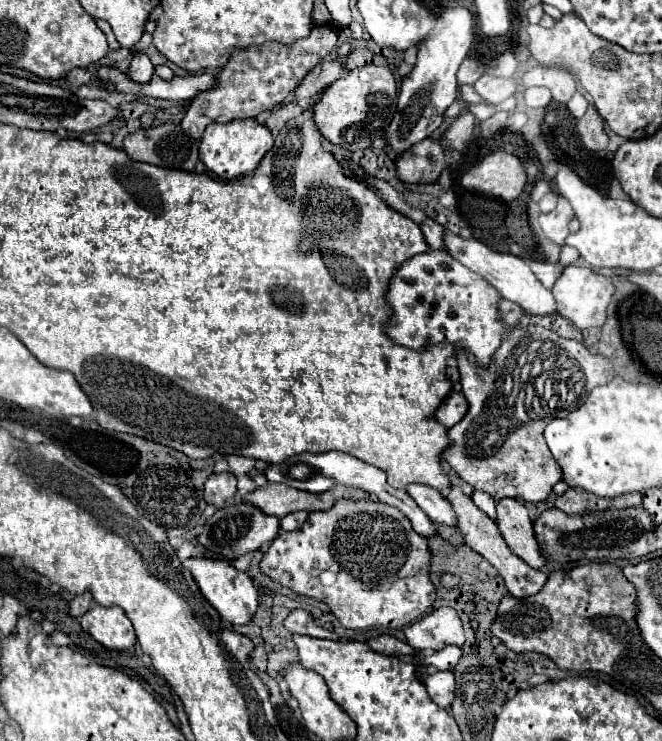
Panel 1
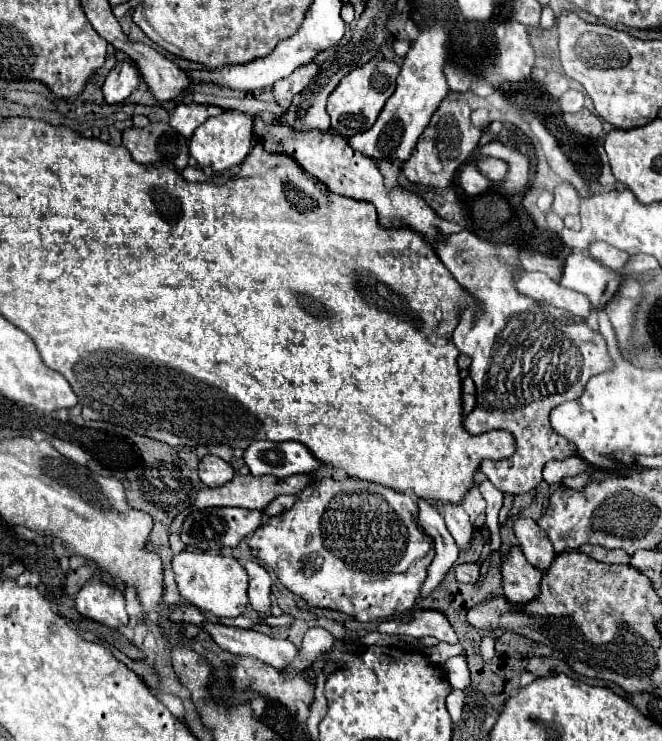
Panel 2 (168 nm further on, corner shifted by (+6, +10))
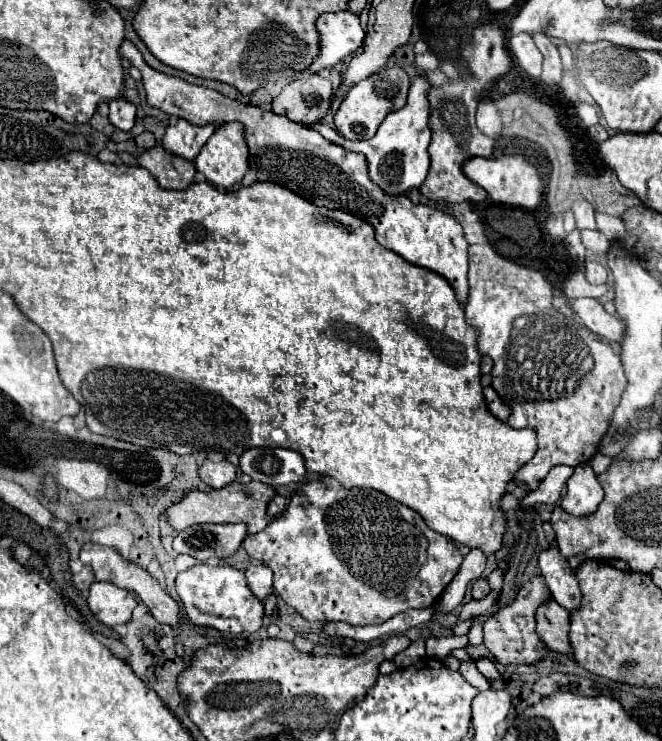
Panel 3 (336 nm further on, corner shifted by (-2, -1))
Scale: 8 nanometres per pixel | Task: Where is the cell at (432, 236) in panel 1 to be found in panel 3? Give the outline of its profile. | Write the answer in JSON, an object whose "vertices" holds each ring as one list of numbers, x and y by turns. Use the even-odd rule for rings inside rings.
{"vertices":[[491,245,469,247,469,301,465,305,465,317,469,325,479,329,479,351,495,361,491,371,493,389,513,411,509,417,509,427,531,427,537,431,539,449,535,459,519,469,515,481,519,485,527,483,533,491,545,479,551,467,577,467,587,463,593,453,597,453,597,445,609,429,611,415,627,385,621,365,621,345,601,339,587,327,581,327,561,315,553,307,553,287,543,273,501,257]]}

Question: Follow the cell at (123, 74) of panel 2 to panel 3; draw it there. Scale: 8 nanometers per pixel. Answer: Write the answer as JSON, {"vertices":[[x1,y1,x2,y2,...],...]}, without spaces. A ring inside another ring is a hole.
{"vertices":[[125,99,111,101,109,103,109,121,121,131,131,131,131,127,135,125,135,105]]}

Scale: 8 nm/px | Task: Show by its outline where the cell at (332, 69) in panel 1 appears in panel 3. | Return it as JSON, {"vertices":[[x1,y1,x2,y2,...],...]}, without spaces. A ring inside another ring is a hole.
{"vertices":[[311,75,305,79,295,79,281,89,273,99,271,111,275,115,285,115,295,123,311,125,321,121,333,105,335,89,329,79]]}

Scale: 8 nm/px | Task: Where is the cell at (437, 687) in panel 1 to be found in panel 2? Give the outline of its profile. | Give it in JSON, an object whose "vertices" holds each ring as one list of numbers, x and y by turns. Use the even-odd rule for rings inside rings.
{"vertices":[[451,688,449,696,447,696,447,710,451,714,453,724,457,724,459,718,461,718,461,710,463,710,463,692,461,690]]}

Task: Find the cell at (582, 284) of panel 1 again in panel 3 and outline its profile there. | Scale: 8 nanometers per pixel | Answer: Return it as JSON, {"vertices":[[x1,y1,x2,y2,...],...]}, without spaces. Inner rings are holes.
{"vertices":[[585,263,585,277,593,285,601,285,607,281,607,269,599,263]]}

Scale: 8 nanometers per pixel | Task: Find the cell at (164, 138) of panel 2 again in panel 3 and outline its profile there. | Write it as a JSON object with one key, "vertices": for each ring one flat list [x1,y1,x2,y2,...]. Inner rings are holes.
{"vertices":[[163,147,147,149,139,155,139,165,145,167,163,189,187,189,195,177,195,165,167,153]]}

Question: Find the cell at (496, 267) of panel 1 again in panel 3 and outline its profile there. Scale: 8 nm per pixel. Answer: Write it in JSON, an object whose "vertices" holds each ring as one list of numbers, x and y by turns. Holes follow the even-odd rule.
{"vertices":[[573,299,571,307,583,319,583,325,587,325,593,333,597,333,609,341,623,339,625,325,621,323,621,319,617,315,609,315,597,299]]}

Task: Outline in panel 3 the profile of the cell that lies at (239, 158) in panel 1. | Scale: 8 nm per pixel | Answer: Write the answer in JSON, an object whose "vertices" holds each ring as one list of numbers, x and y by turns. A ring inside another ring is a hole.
{"vertices":[[223,123,195,157,195,169,213,185,231,187,239,183,249,169,249,149,241,123]]}

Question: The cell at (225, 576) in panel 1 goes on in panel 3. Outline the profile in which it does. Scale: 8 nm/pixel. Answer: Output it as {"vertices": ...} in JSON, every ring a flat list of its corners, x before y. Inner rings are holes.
{"vertices":[[193,565,177,575,177,595,185,607,187,619,203,629,215,629,221,633,255,633,263,625,265,607,247,585,245,573,231,565]]}

